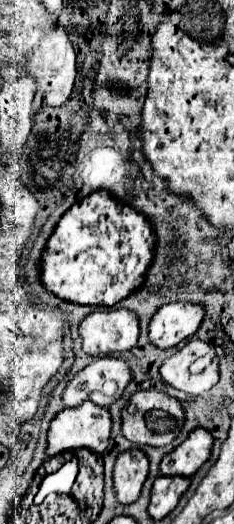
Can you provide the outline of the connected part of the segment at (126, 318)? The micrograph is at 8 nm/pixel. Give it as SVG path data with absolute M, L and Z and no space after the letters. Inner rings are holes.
M130 309L92 311L78 325L86 355L130 351L138 341L138 317Z

